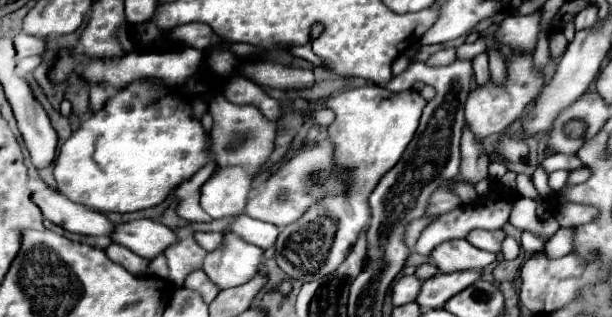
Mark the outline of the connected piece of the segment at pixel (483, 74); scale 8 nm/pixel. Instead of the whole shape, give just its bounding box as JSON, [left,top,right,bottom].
[472,53,490,85]

